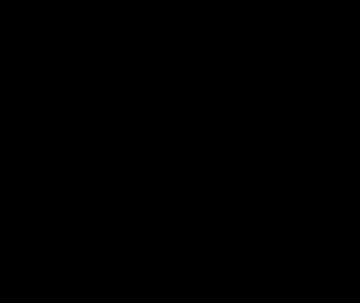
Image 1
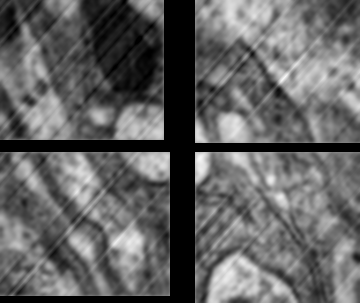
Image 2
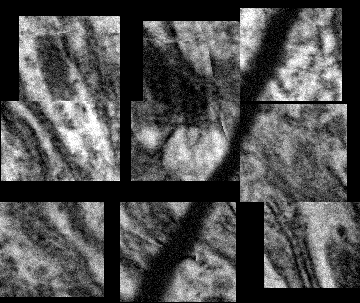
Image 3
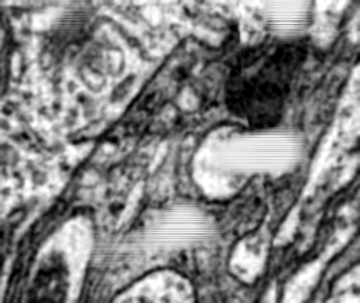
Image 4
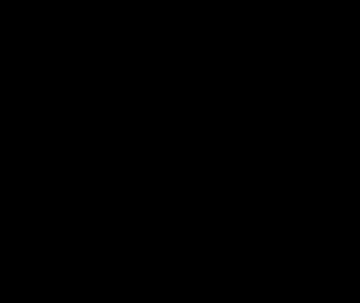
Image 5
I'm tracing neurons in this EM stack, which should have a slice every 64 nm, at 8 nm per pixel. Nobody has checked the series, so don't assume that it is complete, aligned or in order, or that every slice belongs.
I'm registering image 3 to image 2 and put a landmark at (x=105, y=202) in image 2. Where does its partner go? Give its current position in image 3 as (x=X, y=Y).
(x=142, y=245)

